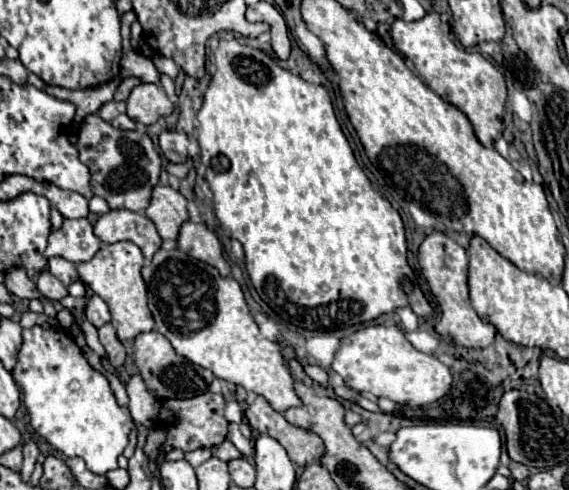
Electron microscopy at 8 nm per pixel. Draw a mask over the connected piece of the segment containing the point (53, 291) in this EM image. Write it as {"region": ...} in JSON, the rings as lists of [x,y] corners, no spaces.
{"region":[[[50,271],[38,273],[38,277],[36,277],[36,287],[38,287],[40,295],[44,295],[44,297],[48,297],[48,299],[52,299],[52,301],[60,301],[62,297],[68,295],[66,287],[64,287],[54,275],[50,275]]]}

